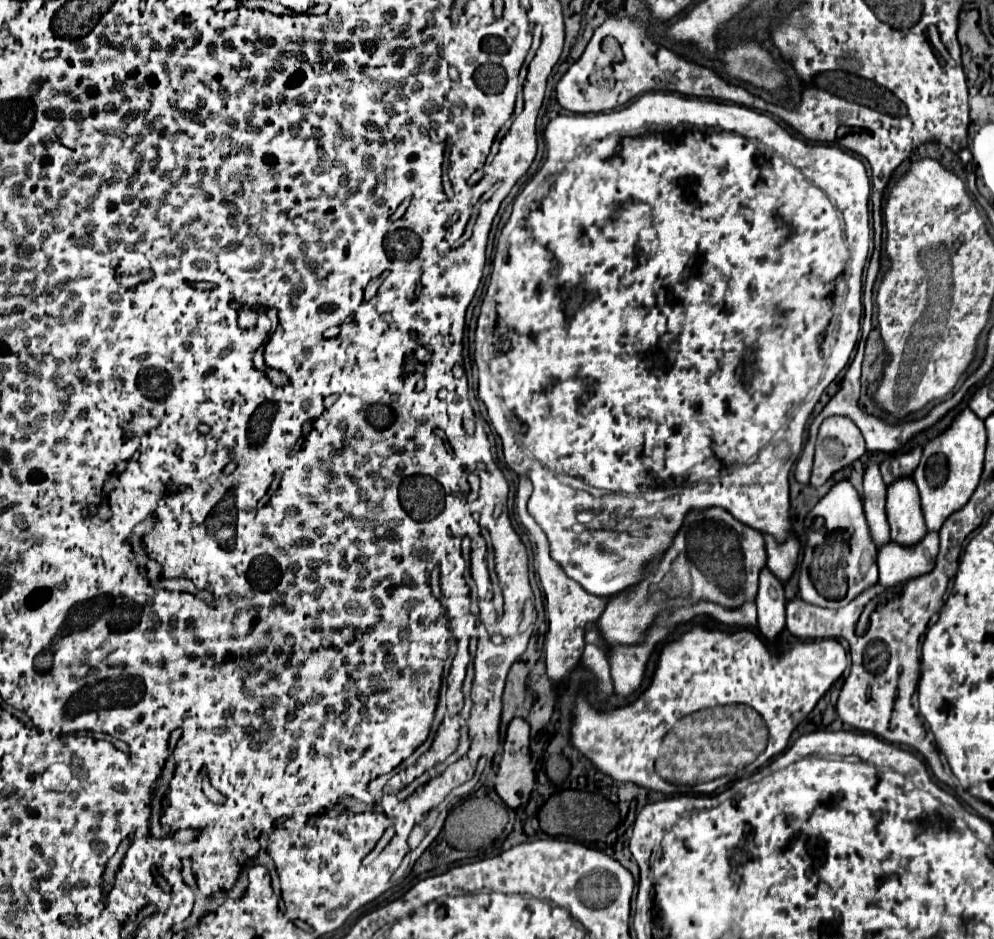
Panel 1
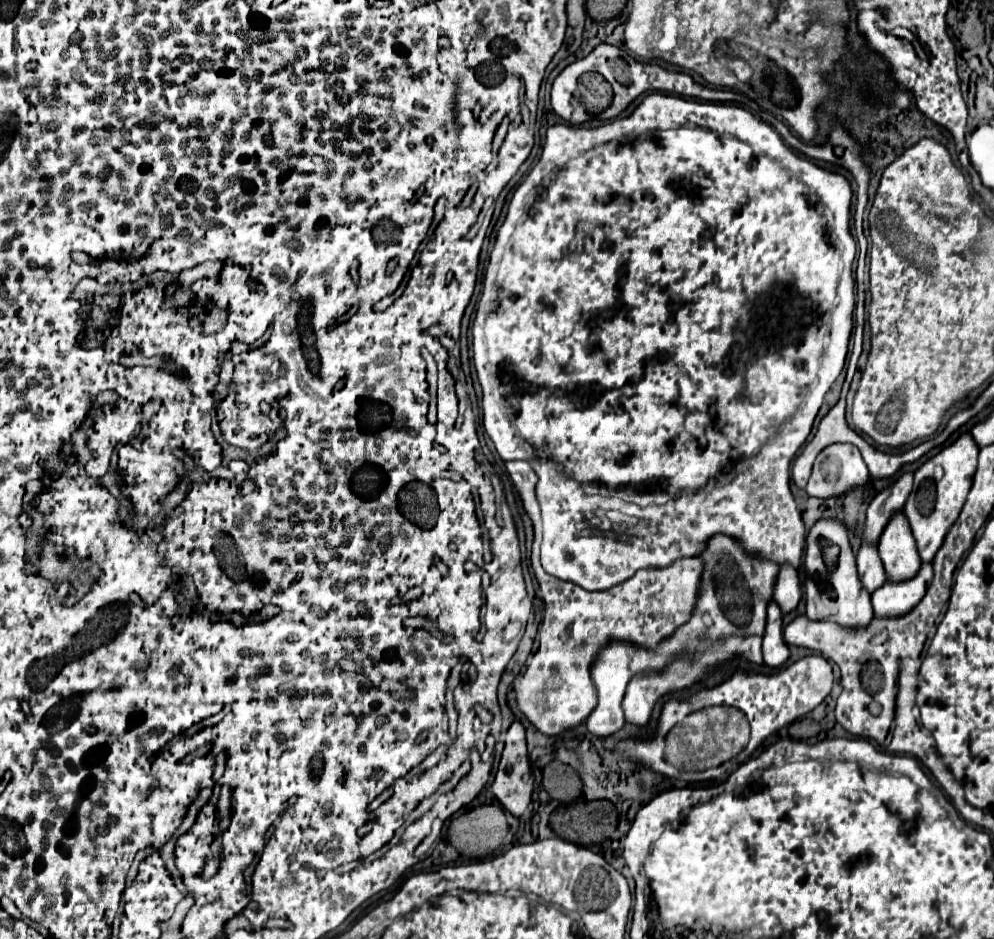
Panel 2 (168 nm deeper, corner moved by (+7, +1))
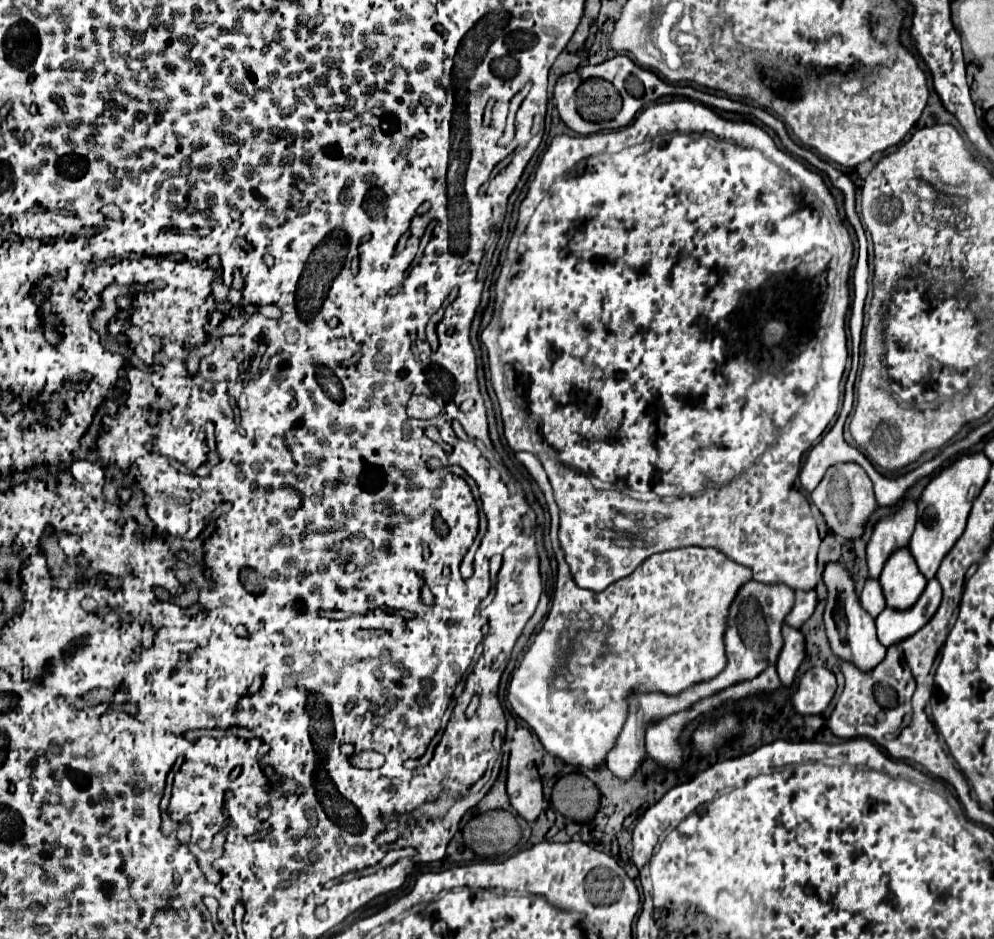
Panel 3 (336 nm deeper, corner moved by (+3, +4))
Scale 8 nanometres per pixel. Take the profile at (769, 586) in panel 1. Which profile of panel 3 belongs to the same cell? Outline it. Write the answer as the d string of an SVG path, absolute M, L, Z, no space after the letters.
M784 624L784 648L780 652L780 658L778 658L778 676L782 680L782 684L786 688L790 688L794 684L794 678L796 678L796 672L800 668L800 664L804 662L806 658L806 642L804 642L804 636L800 630L794 630L790 626Z

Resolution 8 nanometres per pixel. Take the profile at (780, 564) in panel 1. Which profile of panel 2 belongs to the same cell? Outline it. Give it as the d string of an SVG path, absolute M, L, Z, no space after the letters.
M784 563L784 567L780 567L778 577L776 577L774 601L780 605L784 613L788 613L798 607L800 597L802 597L802 589L800 589L798 573L790 563Z

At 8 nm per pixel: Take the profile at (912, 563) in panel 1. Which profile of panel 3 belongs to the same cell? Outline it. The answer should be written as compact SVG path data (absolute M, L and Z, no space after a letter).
M934 578L928 582L924 594L910 610L898 612L898 610L886 608L876 618L880 644L890 648L900 640L906 640L908 636L914 636L924 624L928 624L928 620L932 620L940 602L942 602L942 588L940 588L940 582Z

